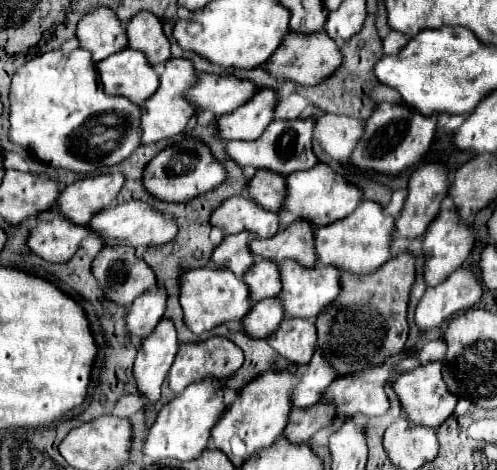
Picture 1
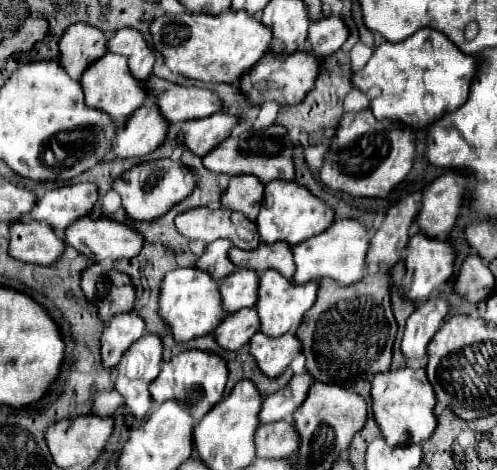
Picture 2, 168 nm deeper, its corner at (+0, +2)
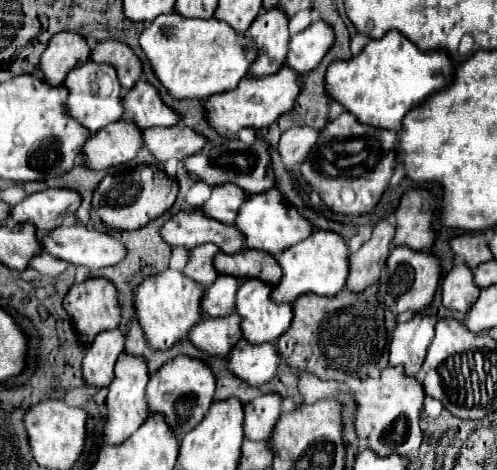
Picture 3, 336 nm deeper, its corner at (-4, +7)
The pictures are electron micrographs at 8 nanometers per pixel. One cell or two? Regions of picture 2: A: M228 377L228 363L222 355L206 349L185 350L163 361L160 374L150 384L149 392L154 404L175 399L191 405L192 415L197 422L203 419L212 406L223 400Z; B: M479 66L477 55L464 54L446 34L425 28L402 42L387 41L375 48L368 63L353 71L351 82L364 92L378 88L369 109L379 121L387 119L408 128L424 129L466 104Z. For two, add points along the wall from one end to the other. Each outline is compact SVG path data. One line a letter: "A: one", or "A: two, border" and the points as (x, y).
A: one
B: one

